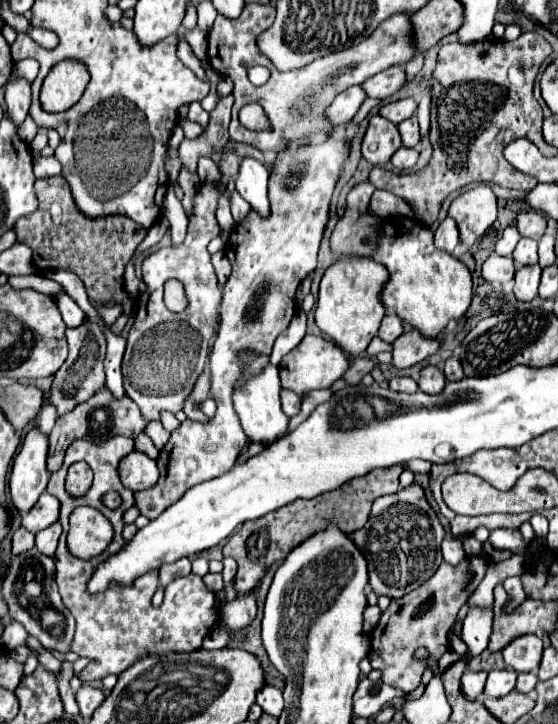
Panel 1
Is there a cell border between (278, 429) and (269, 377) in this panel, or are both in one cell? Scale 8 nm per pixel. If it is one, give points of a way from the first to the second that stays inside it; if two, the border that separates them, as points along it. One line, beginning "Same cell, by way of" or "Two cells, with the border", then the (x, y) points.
Same cell, by way of (270, 403)

